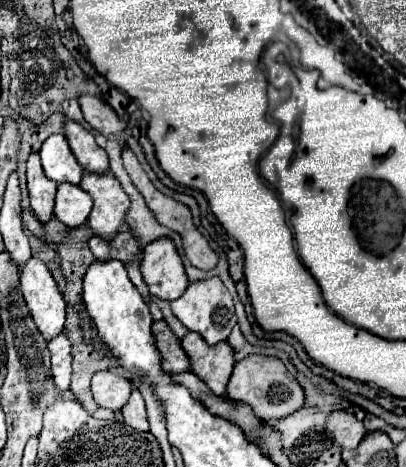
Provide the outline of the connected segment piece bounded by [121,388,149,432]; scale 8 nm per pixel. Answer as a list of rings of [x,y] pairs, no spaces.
[[[135,388],[131,392],[129,402],[121,408],[121,414],[125,418],[125,424],[129,424],[131,428],[139,428],[141,432],[149,430],[149,422],[147,422],[147,412],[145,412],[145,402],[141,398],[141,392]]]

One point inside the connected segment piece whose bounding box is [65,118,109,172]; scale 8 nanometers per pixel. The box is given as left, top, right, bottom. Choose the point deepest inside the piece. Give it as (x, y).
(89, 154)

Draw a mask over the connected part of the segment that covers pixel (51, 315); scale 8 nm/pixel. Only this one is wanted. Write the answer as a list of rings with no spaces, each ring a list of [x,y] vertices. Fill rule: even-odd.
[[[31,258],[21,270],[21,292],[41,336],[49,342],[63,332],[65,300],[41,260]]]

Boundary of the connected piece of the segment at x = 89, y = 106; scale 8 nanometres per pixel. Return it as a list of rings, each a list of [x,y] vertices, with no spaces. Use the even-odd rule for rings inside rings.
[[[87,94],[87,96],[79,96],[79,106],[81,106],[81,112],[85,116],[85,120],[101,134],[109,136],[109,134],[117,134],[117,132],[123,132],[125,130],[125,120],[119,120],[115,110],[103,102],[101,98],[93,96],[93,94]]]

